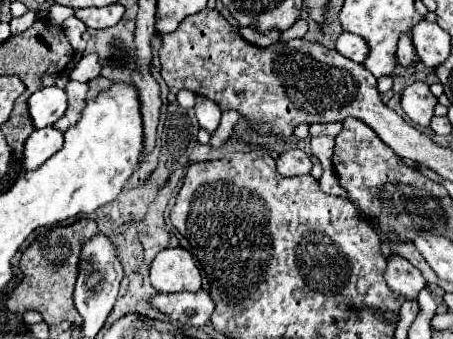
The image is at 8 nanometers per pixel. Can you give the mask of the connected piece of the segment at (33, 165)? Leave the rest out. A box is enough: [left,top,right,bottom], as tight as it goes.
[23,127,63,169]

